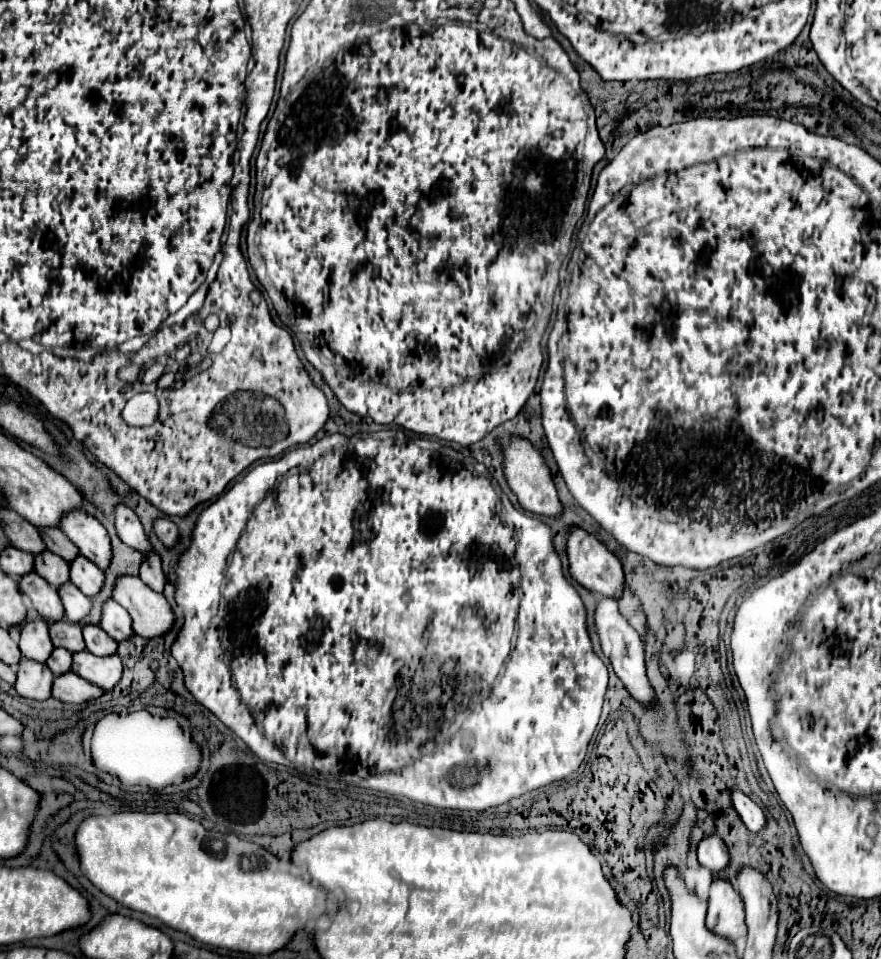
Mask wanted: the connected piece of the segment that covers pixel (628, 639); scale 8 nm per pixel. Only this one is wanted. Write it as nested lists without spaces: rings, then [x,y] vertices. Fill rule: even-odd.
[[[597,595],[597,613],[595,613],[595,623],[597,623],[597,633],[599,633],[599,639],[601,639],[601,647],[603,647],[603,653],[609,657],[617,677],[623,681],[623,685],[629,689],[629,693],[653,707],[655,705],[655,693],[649,685],[649,679],[645,675],[645,651],[643,651],[643,643],[641,643],[641,637],[639,633],[627,623],[627,619],[623,619],[623,615],[619,615],[619,607],[617,607],[617,601],[615,599],[607,599],[605,595]]]

